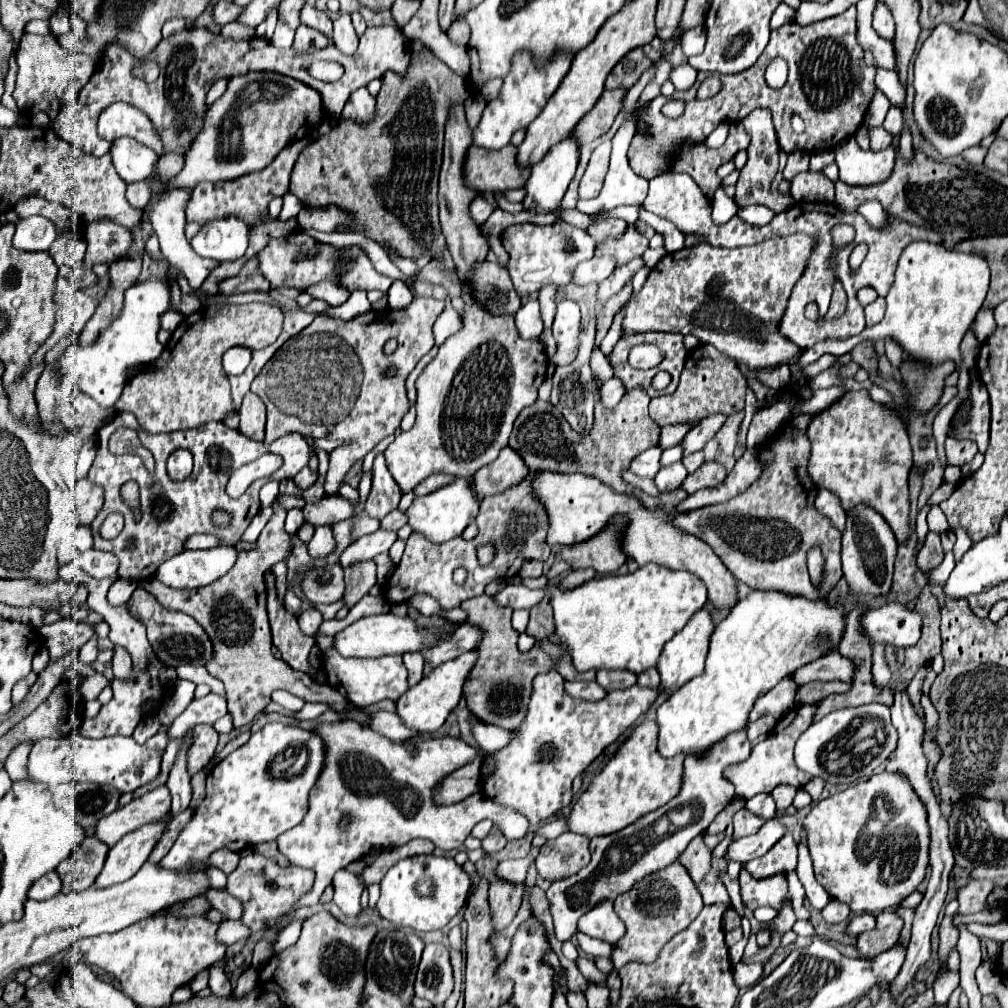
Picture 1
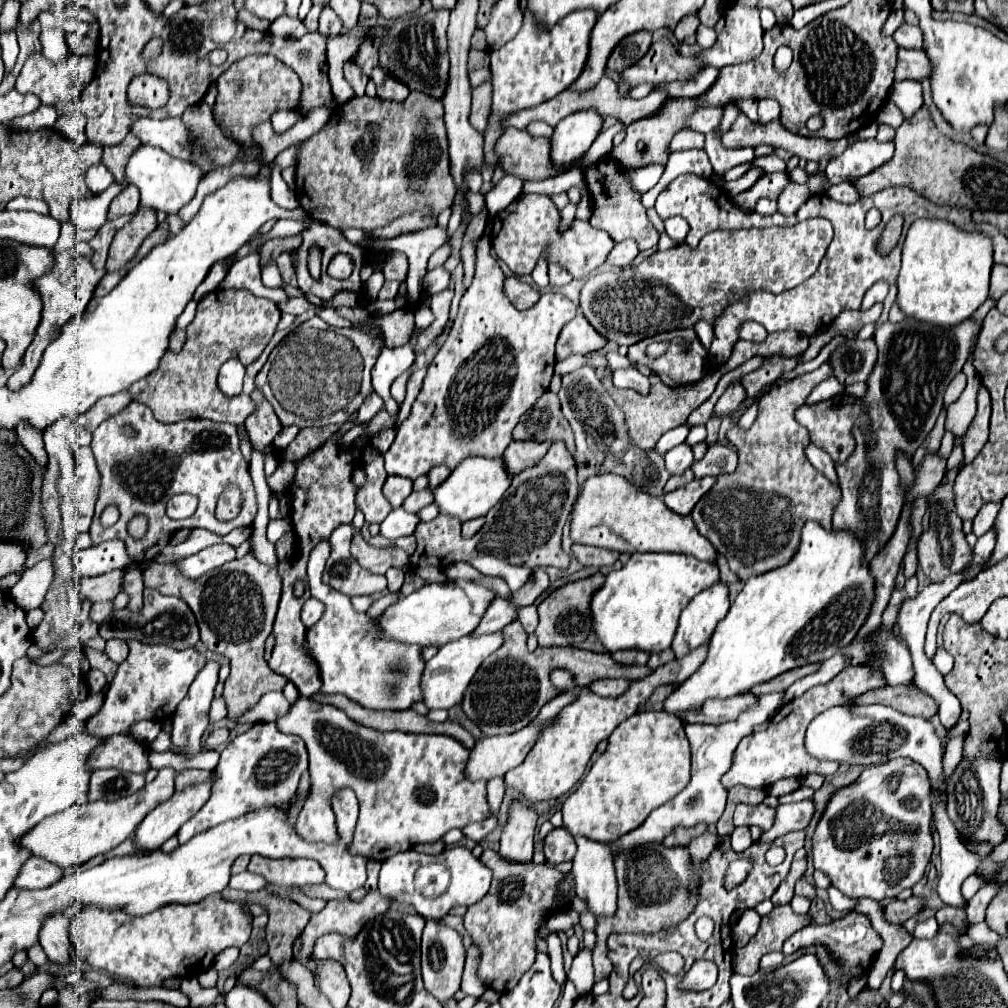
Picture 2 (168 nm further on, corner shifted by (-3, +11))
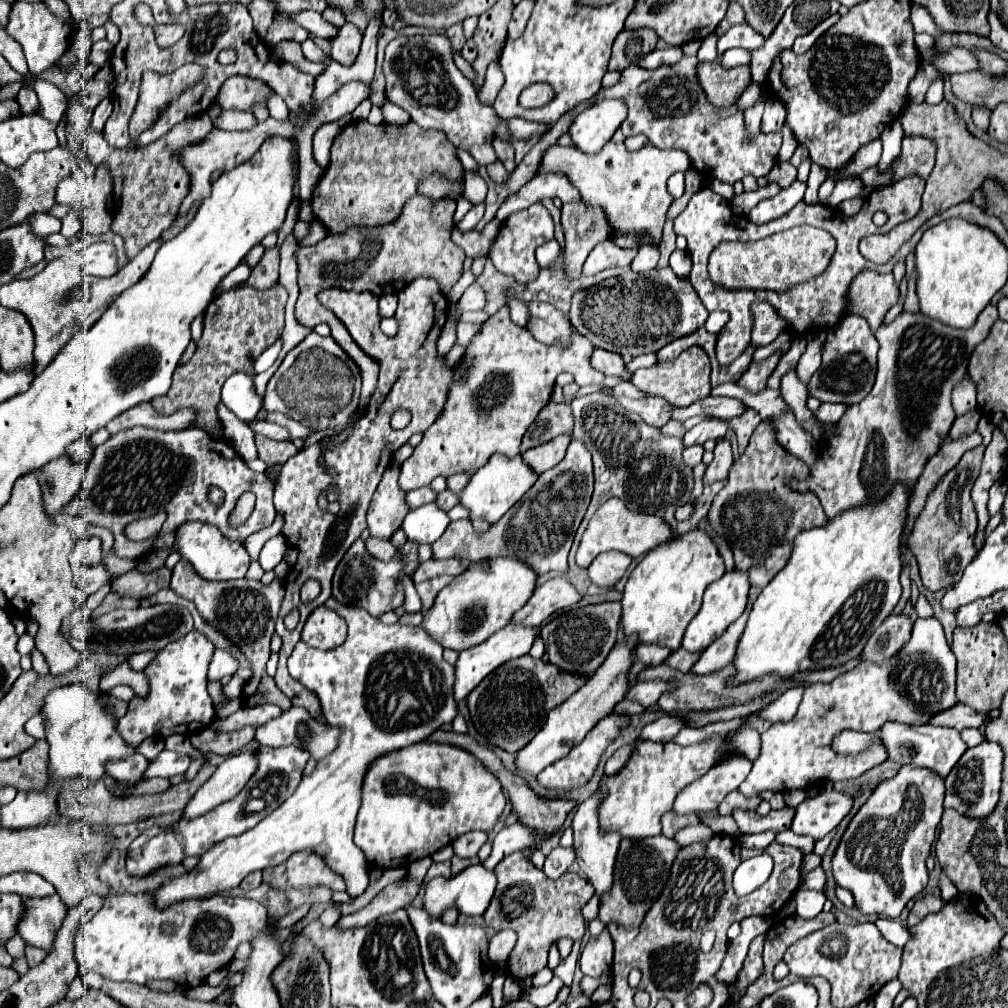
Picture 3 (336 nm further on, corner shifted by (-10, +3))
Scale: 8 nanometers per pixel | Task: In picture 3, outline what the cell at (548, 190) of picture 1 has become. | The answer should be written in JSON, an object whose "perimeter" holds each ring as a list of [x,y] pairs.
{"perimeter":[[[602,100],[582,110],[568,134],[574,146],[582,152],[600,152],[626,118],[626,104],[622,100]]]}

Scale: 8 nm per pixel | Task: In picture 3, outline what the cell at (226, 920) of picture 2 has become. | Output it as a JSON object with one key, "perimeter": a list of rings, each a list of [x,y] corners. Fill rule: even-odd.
{"perimeter":[[[124,894],[106,898],[104,906],[88,922],[88,926],[84,924],[78,930],[74,940],[74,958],[80,976],[88,972],[98,972],[108,980],[128,980],[136,984],[146,984],[148,980],[174,980],[182,986],[196,988],[206,982],[210,972],[226,968],[232,962],[236,948],[242,942],[252,942],[254,936],[258,936],[262,928],[266,928],[266,924],[266,908],[250,898],[230,898],[216,894],[202,900],[184,900],[164,910],[156,910],[146,894]],[[164,924],[170,924],[172,932],[166,932]]]}

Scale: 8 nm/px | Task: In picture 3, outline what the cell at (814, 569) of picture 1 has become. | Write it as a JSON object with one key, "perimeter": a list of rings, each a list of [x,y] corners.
{"perimeter":[[[898,484],[894,492],[880,504],[868,504],[850,512],[842,512],[826,526],[812,528],[796,536],[792,558],[760,592],[750,610],[746,628],[736,646],[736,656],[732,662],[736,676],[730,680],[730,684],[750,682],[766,674],[794,676],[798,670],[826,670],[842,666],[862,652],[870,634],[890,616],[902,594],[898,582],[902,570],[898,542],[906,522],[906,492],[908,490]]]}

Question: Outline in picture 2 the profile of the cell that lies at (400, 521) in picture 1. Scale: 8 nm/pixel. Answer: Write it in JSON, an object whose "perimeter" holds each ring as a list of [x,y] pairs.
{"perimeter":[[[427,488],[427,490],[421,490],[421,492],[413,492],[413,494],[405,500],[403,508],[407,508],[409,512],[419,512],[421,508],[429,506],[431,502],[433,502],[433,490]]]}

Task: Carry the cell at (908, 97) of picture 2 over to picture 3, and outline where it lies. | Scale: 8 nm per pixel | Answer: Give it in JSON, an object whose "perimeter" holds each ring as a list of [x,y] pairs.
{"perimeter":[[[942,80],[938,82],[934,82],[932,84],[932,88],[928,88],[928,92],[926,92],[926,98],[924,98],[924,102],[926,104],[938,104],[938,102],[942,102]]]}

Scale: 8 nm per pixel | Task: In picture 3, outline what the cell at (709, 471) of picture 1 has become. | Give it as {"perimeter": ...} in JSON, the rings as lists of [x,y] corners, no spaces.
{"perimeter":[[[728,440],[718,442],[716,448],[714,448],[714,460],[712,460],[712,464],[706,468],[704,484],[710,486],[710,484],[714,484],[714,482],[726,480],[732,464],[734,464],[734,456],[732,456],[730,442],[728,442]]]}

